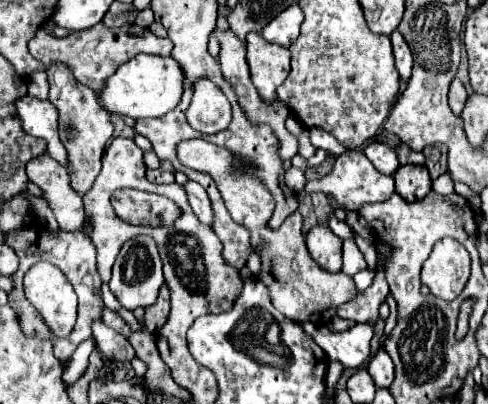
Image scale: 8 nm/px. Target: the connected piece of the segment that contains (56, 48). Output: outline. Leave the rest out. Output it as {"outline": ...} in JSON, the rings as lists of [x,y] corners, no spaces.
{"outline":[[[99,22],[89,30],[73,32],[65,38],[55,38],[47,34],[43,28],[39,28],[37,34],[29,40],[29,52],[45,68],[49,68],[51,64],[67,64],[67,68],[73,68],[75,78],[93,90],[99,90],[105,84],[107,76],[111,76],[115,68],[119,68],[133,56],[141,52],[147,52],[153,56],[169,56],[171,50],[173,50],[173,44],[169,38],[159,38],[151,34],[149,28],[141,28],[137,24],[121,26],[121,28],[107,28],[105,24]]]}

